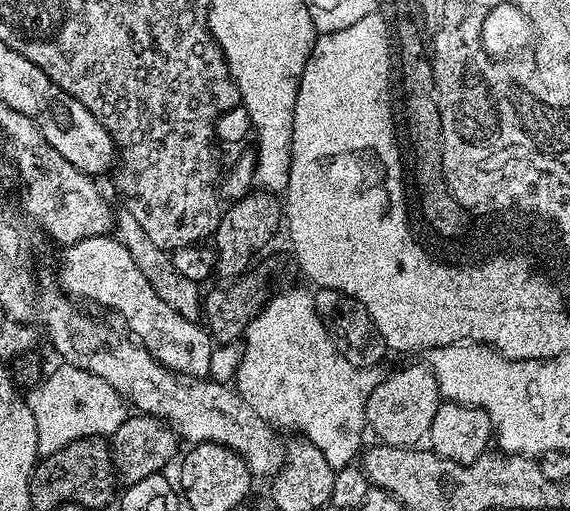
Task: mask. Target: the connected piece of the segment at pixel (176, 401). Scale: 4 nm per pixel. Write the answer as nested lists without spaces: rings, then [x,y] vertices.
[[[134,341],[126,347],[126,360],[122,367],[97,368],[96,373],[128,397],[133,406],[135,403],[139,412],[165,419],[185,442],[187,439],[187,444],[223,443],[238,452],[254,477],[273,477],[282,466],[284,447],[274,436],[275,428],[261,419],[233,386],[213,383],[210,377],[177,375],[155,361],[152,353]]]

